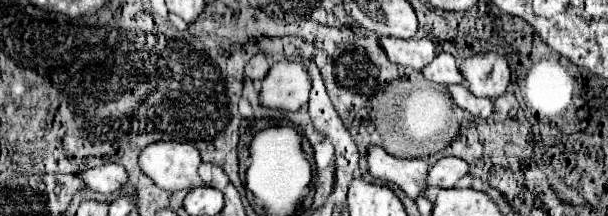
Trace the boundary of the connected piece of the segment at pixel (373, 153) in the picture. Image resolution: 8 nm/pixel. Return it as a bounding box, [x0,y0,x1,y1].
[368,146,428,200]

